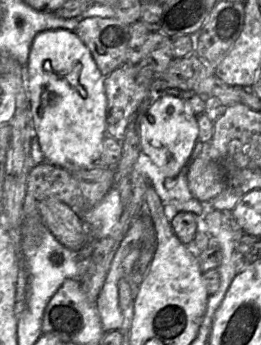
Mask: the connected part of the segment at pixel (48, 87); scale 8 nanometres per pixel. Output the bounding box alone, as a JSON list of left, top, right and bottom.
[27,31,107,171]

